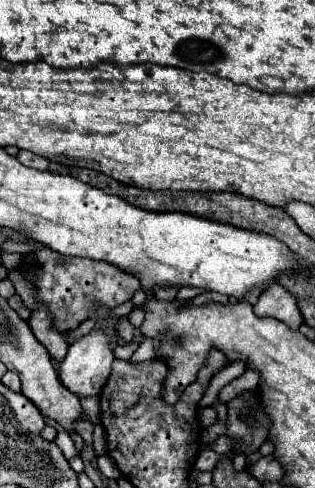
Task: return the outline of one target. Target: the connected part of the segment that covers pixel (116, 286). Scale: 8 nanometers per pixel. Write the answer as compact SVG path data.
M37 243L37 293L39 301L45 303L55 319L57 331L71 331L77 329L87 317L97 313L99 309L111 309L125 301L131 301L131 297L141 289L141 283L137 277L105 263L105 261L93 261L93 259L81 259L81 257L61 257L59 253L51 251L45 245Z

